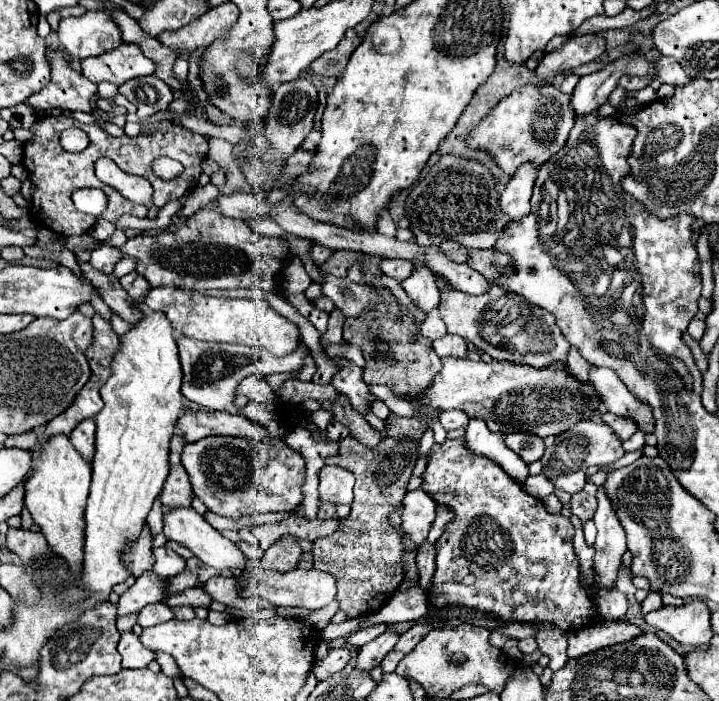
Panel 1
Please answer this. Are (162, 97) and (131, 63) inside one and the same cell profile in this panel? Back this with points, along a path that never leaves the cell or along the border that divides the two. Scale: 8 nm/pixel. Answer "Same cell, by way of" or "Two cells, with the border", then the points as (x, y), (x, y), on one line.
Two cells, with the border (118, 87), (121, 86), (121, 84), (124, 84), (125, 82), (132, 80), (133, 78), (155, 75)

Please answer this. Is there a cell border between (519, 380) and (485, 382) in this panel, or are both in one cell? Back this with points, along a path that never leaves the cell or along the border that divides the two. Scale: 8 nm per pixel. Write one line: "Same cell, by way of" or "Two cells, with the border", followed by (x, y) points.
Same cell, by way of (502, 385)

